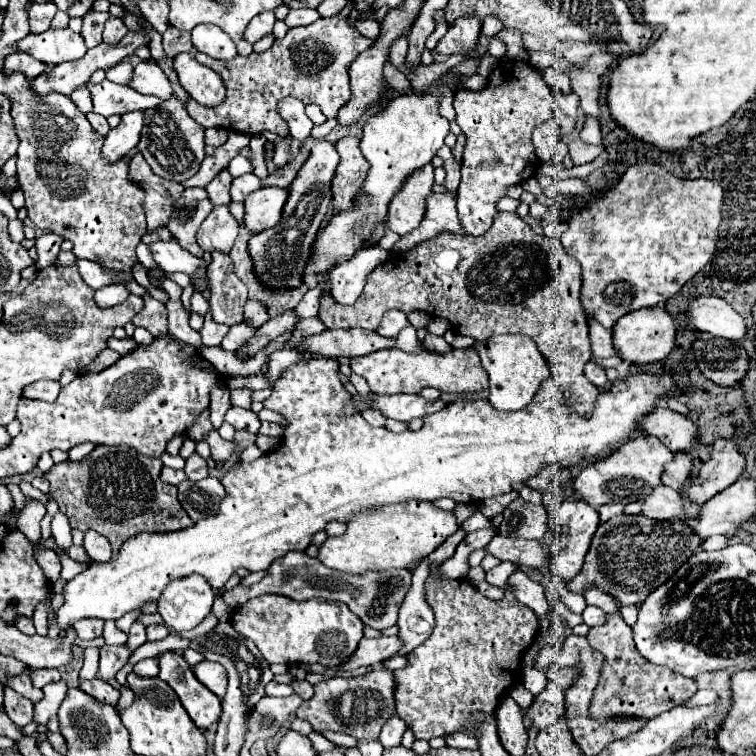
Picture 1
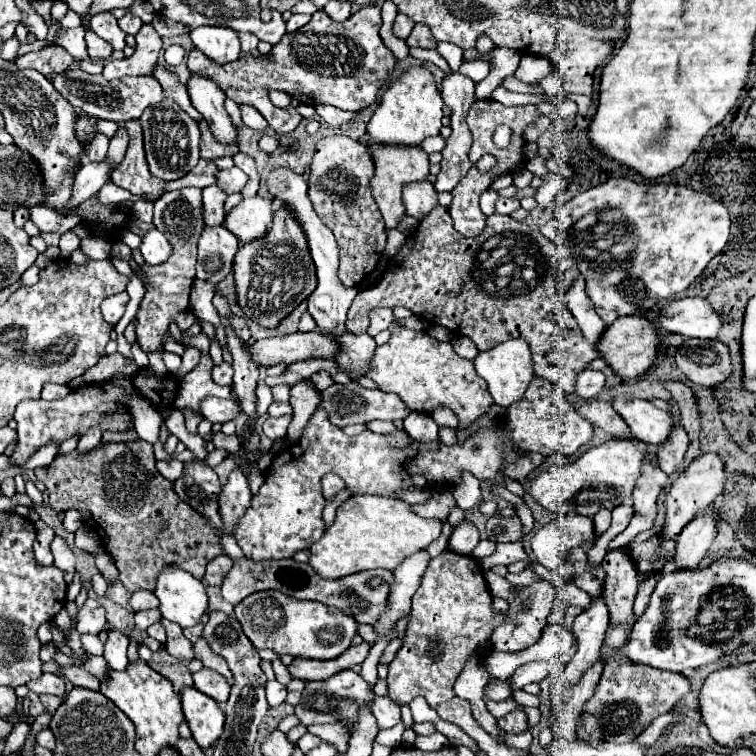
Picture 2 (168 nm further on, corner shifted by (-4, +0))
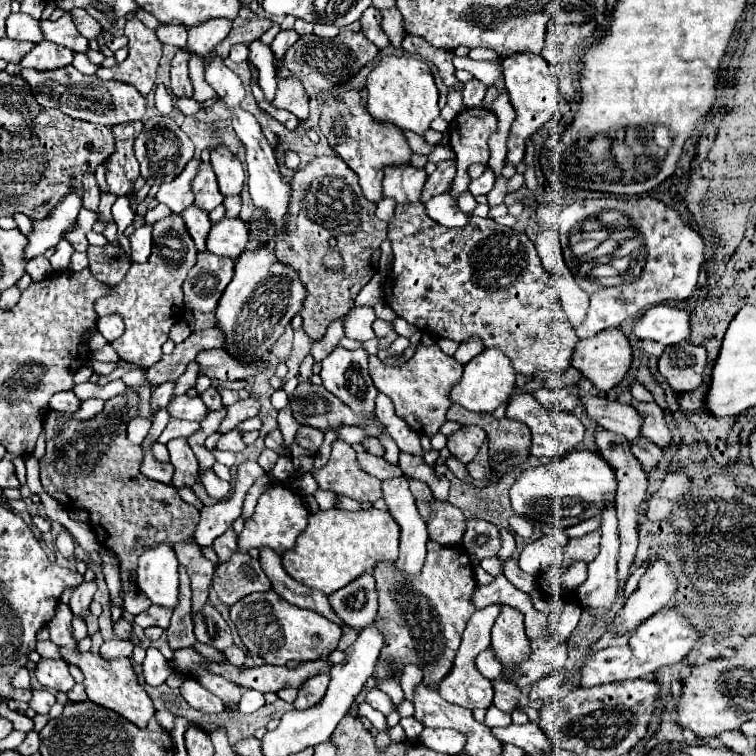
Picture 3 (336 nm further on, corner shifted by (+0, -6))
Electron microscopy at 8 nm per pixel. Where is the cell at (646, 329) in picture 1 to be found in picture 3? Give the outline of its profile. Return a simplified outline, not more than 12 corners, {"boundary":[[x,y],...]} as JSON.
{"boundary":[[606,329],[578,341],[572,367],[600,391],[632,363],[626,335]]}

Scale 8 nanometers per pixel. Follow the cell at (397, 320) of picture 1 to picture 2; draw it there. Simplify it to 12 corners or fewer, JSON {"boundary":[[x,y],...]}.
{"boundary":[[392,309],[370,313],[368,335],[378,335],[394,323]]}

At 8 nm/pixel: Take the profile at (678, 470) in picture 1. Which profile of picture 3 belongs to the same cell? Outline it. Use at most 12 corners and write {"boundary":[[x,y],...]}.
{"boundary":[[630,399],[642,417],[642,435],[668,449],[664,411],[652,401]]}

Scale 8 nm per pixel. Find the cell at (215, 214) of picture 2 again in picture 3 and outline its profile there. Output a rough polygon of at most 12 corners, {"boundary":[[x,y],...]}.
{"boundary":[[190,205],[180,215],[196,251],[206,249],[208,213]]}

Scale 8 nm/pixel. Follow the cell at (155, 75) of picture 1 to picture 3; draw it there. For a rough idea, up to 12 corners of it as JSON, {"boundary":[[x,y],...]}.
{"boundary":[[72,65],[20,69],[44,109],[106,127],[142,119],[134,85]]}

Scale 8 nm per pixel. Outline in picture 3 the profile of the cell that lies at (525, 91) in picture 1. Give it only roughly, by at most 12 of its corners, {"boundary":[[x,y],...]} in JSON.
{"boundary":[[466,109],[450,123],[452,197],[468,191],[468,167],[490,159],[498,119]]}

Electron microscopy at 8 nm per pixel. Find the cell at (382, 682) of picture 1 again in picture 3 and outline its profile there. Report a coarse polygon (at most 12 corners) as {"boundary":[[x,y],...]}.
{"boundary":[[318,673],[298,689],[296,709],[320,703],[330,675]]}

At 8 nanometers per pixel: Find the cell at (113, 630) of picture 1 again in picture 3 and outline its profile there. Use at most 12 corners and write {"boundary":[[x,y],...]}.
{"boundary":[[146,649],[142,663],[144,681],[158,687],[172,669],[160,651]]}

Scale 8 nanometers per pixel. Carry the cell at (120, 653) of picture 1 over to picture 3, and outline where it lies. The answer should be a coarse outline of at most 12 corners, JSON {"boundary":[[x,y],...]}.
{"boundary":[[104,641],[100,653],[104,659],[132,657],[130,641]]}

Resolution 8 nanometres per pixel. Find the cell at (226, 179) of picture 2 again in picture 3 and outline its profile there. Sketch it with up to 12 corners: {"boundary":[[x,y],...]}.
{"boundary":[[210,163],[194,177],[194,205],[212,211],[224,201]]}

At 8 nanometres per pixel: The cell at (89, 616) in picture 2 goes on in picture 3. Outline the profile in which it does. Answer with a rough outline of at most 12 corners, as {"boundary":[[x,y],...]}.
{"boundary":[[96,581],[80,583],[70,595],[70,609],[84,619],[90,615],[90,601]]}

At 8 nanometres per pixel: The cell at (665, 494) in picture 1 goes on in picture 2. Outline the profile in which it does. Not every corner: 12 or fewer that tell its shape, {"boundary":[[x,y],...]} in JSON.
{"boundary":[[646,467],[632,493],[634,517],[608,549],[654,527],[656,503],[670,485],[658,467]]}

